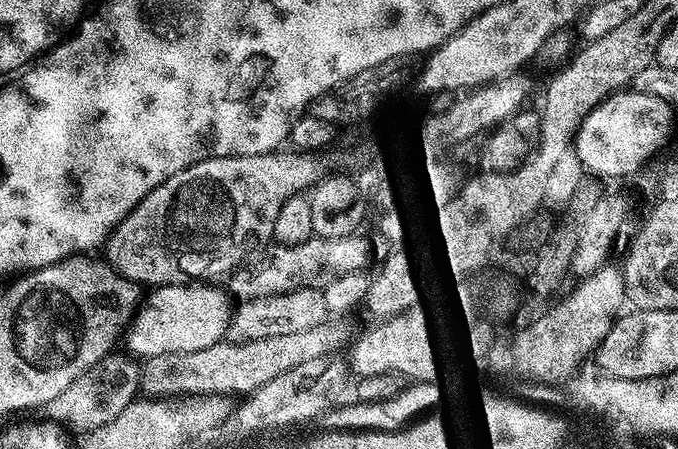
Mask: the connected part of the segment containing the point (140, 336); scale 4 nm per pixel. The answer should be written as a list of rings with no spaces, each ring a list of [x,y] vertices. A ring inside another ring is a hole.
[[[162,284],[153,287],[149,292],[152,293],[143,297],[142,303],[131,317],[132,325],[128,328],[129,350],[140,356],[139,358],[158,354],[180,356],[184,352],[202,350],[209,339],[208,324],[214,323],[216,315],[224,308],[225,293],[215,292],[212,286],[192,284]]]

